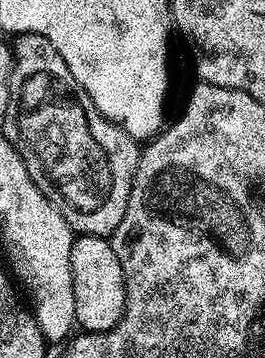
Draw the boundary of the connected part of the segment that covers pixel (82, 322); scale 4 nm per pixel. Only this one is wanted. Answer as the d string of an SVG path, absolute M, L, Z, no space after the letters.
M99 234L73 237L70 248L70 280L73 288L75 325L90 334L112 330L124 311L124 277L122 266L118 264L112 243L107 237Z

